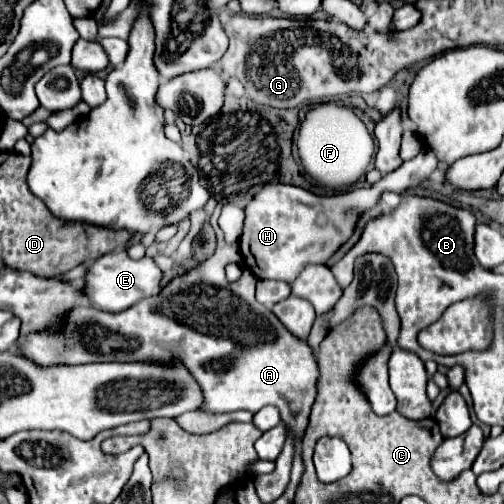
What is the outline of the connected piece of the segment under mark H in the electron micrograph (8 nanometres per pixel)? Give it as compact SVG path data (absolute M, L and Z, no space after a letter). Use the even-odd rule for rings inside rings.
M424 148L414 160L386 174L370 188L356 188L336 196L316 196L292 184L266 184L244 208L246 220L240 236L240 254L244 266L260 280L284 280L292 284L306 264L326 264L332 254L354 234L362 212L376 206L384 192L406 194L428 180L438 168L434 152Z

